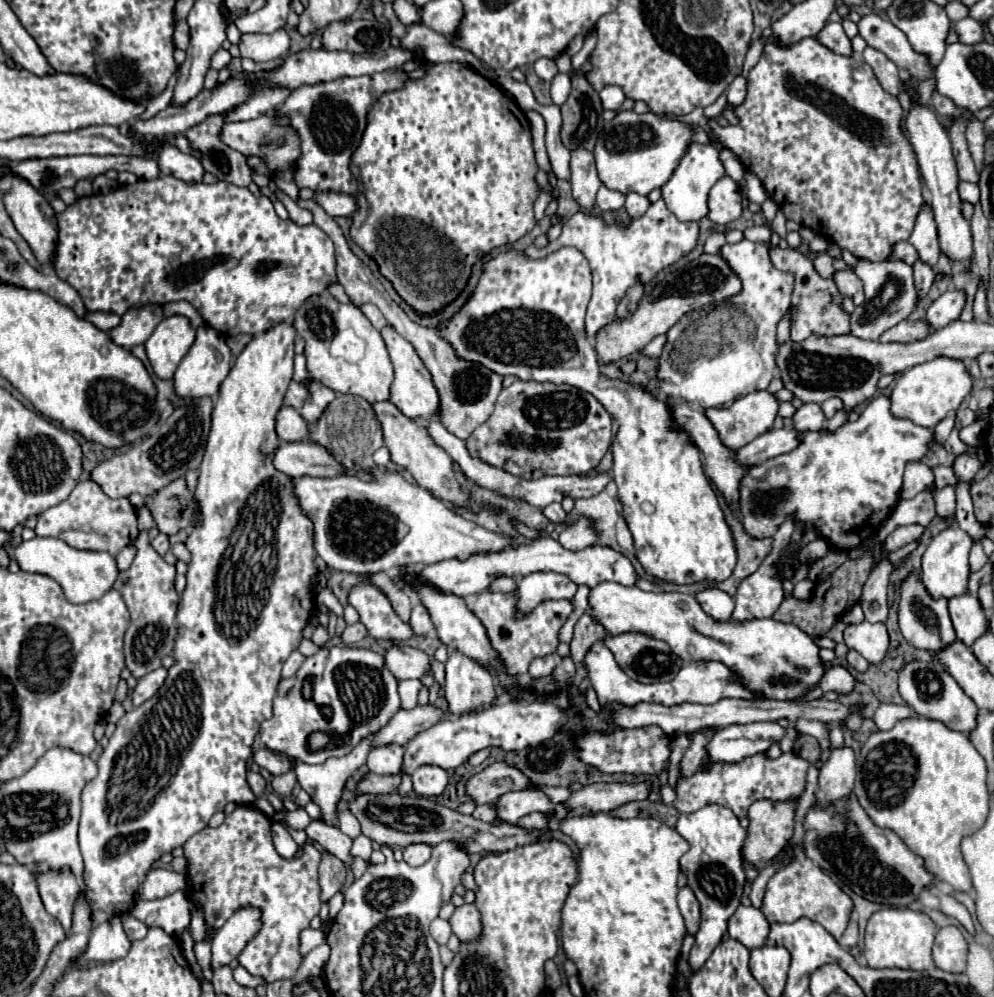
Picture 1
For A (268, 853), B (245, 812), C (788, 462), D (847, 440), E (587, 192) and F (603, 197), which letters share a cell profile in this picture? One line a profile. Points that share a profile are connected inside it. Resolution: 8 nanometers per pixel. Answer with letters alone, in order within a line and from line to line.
A B
C D
E
F

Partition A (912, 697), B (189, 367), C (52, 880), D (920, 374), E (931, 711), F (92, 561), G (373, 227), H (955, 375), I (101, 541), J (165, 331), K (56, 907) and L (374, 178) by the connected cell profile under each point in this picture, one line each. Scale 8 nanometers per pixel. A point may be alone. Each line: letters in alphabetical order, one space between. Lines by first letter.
A E
B
C K
D H
F
G L
I
J

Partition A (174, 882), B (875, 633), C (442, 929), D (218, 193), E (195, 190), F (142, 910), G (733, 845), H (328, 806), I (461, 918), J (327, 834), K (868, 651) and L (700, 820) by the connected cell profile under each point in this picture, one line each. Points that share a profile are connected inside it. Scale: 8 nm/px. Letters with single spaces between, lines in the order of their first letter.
A
B K
C
D E
F
G L
H
I
J

